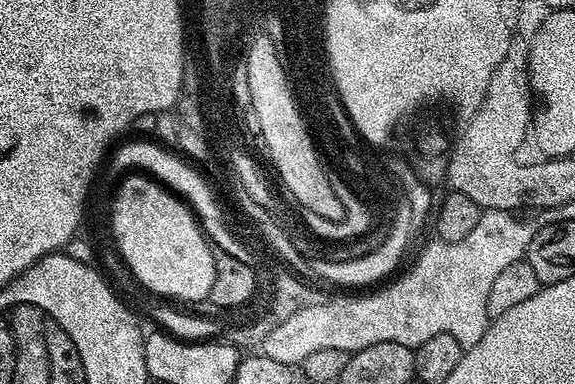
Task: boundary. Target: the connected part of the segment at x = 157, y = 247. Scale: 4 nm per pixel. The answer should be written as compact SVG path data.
M126 176L118 186L118 195L113 195L115 208L110 211L109 229L114 229L118 250L130 270L143 282L153 295L167 300L183 298L186 302L201 303L209 296L216 268L213 267L211 243L208 241L195 213L167 187L146 176Z

